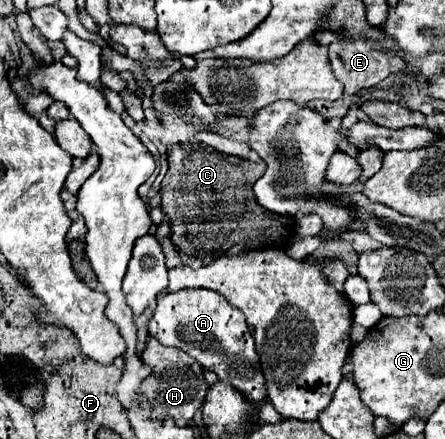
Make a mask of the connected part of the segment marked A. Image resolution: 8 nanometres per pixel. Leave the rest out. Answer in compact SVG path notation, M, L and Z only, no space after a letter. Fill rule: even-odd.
M189 288L163 294L157 302L151 320L147 322L147 332L163 346L175 346L189 354L205 370L213 370L219 380L229 382L241 392L253 392L245 394L253 404L267 400L259 356L245 324L245 316L243 312L227 304L227 300L219 296L219 292L211 292L205 288Z

